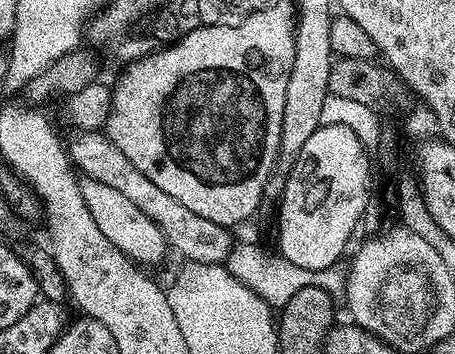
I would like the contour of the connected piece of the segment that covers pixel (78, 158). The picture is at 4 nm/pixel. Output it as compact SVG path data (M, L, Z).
M81 133L76 136L77 140L68 144L70 160L73 165L89 179L103 181L103 185L111 185L111 189L119 189L123 197L128 197L138 209L143 209L151 221L163 234L165 234L166 244L173 247L181 255L186 255L186 260L194 263L220 263L224 264L232 250L235 239L229 235L230 228L223 225L215 225L215 221L207 221L207 217L199 217L199 213L191 213L181 202L175 201L175 197L170 197L155 185L155 181L150 181L144 173L139 173L131 161L109 140L109 136L104 133Z

